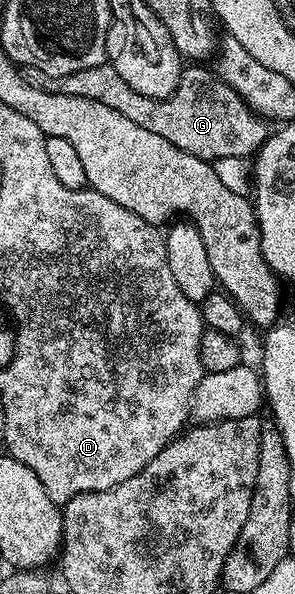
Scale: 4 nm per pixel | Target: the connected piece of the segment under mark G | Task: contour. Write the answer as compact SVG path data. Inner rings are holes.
M110 62L93 66L89 70L77 70L73 74L56 76L53 90L62 96L80 96L105 102L113 106L117 114L125 114L129 122L169 138L173 146L193 154L197 158L214 162L221 158L241 156L251 158L258 153L269 135L268 121L256 116L251 107L241 99L237 90L233 90L219 75L203 66L184 67L177 90L168 100L154 100L145 94L137 94Z

